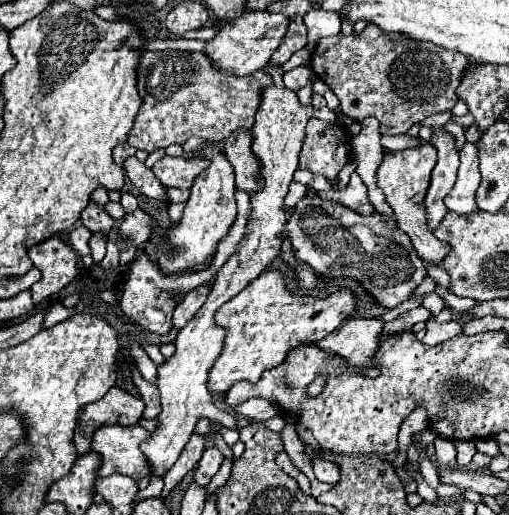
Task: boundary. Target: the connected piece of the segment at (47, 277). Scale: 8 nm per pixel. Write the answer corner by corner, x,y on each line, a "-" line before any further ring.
56,236
48,238
38,246
32,246
28,250
28,256
34,262
34,266
42,272
42,280
30,288
34,304
40,304
44,298
52,294
58,294
78,274
76,252
72,250
72,246
64,244

